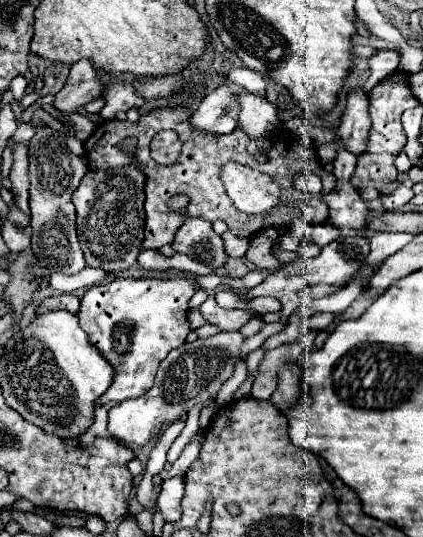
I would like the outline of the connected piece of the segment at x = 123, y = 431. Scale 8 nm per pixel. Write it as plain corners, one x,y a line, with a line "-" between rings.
221,331
213,337
197,339
193,343
183,343
181,347
173,349
159,365
159,371
155,375
153,387
137,397
137,399
127,399
115,405
109,411
109,433
125,443
135,443
135,445
147,445
151,441
151,431
155,427
167,427
183,415
187,415
195,405
207,403
201,409
201,427
207,427
215,413
219,411
215,399
219,395
221,385
233,375
235,363
239,363
241,355
241,345
245,337
239,331

